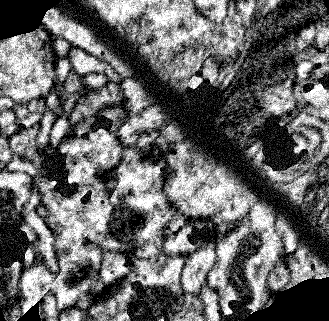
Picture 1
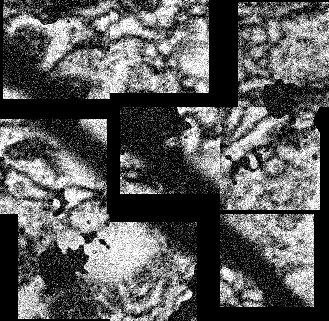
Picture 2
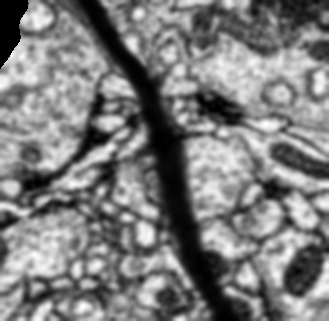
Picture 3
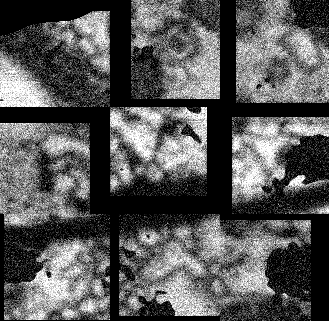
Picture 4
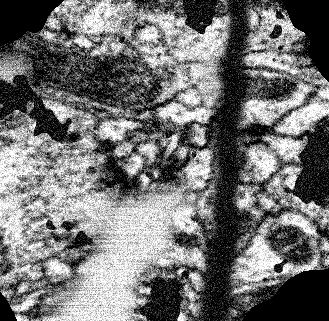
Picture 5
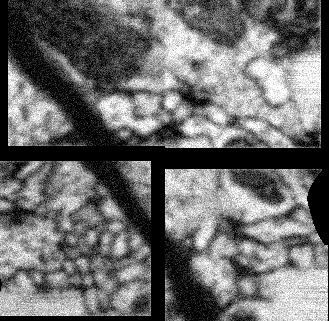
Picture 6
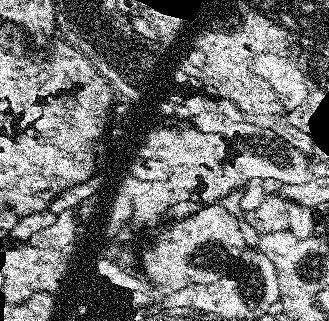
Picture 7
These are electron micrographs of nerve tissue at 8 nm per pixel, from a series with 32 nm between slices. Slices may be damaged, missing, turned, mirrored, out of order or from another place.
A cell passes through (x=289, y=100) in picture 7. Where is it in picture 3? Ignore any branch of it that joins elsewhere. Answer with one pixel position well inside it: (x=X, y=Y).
(x=319, y=83)

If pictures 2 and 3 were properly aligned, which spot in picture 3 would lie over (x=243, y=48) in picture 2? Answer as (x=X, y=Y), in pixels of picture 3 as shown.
(x=113, y=257)

